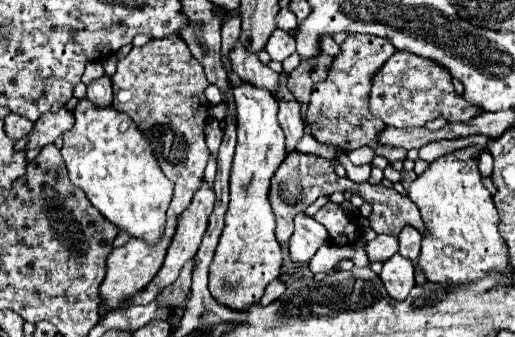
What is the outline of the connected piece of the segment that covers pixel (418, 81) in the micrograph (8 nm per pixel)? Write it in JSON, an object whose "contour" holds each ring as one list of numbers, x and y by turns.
{"contour":[[396,50,386,64,372,78,370,92,370,112,380,118,386,126,408,128,424,126,430,120,444,118,446,122,468,122,474,116,482,114,482,108,476,108,464,100,464,96,454,92,450,72,432,60,412,56,412,52]]}

